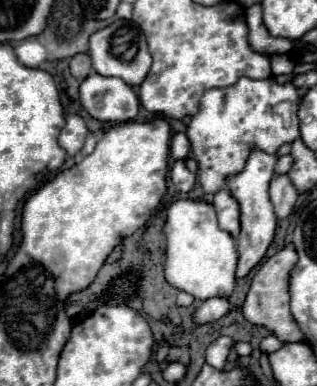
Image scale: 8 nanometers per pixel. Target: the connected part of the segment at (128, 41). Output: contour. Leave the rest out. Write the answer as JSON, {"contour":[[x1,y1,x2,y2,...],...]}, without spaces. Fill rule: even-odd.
{"contour":[[114,21,108,27,90,35,90,59,96,73,106,77,120,77,128,85,138,87,150,71,152,57,142,29,134,21]]}

